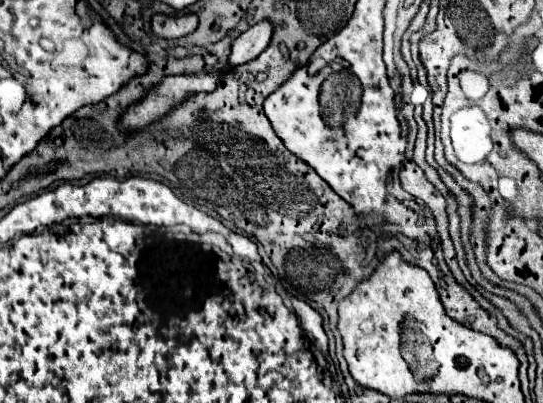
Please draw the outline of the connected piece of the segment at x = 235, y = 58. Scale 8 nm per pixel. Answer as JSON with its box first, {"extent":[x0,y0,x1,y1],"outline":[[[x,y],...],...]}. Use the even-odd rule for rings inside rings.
{"extent":[229,21,271,67],"outline":[[[261,21],[257,25],[253,25],[251,29],[247,29],[245,33],[241,33],[231,47],[231,55],[229,55],[229,67],[237,67],[241,63],[253,61],[267,45],[271,39],[271,23],[269,21]]]}

